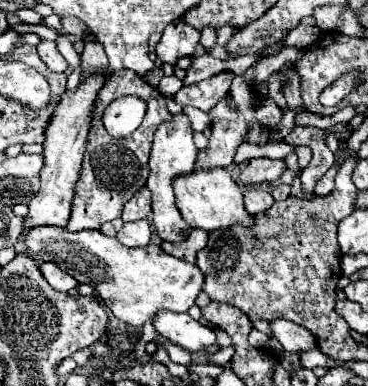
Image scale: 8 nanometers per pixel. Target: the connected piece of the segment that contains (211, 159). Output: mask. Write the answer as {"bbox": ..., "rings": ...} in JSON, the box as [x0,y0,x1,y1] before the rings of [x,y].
{"bbox":[195,117,247,171],"rings":[[[243,117],[235,121],[215,121],[213,123],[213,139],[207,149],[199,149],[195,169],[209,171],[215,167],[229,167],[237,147],[243,143],[243,135],[247,131],[247,123]]]}

